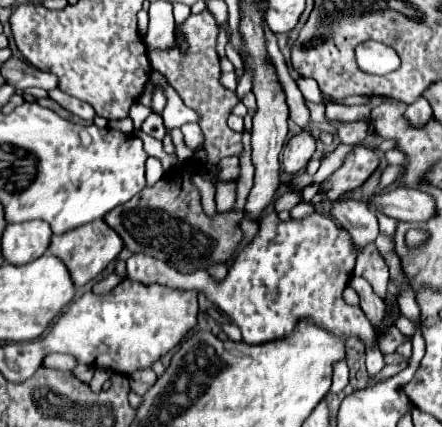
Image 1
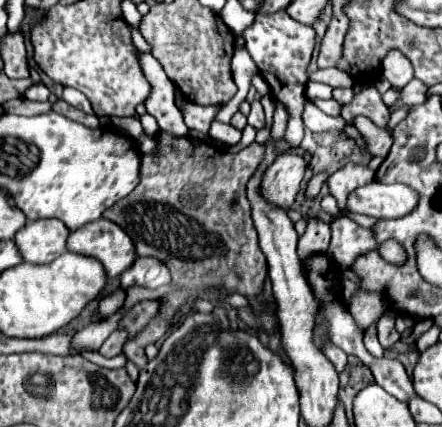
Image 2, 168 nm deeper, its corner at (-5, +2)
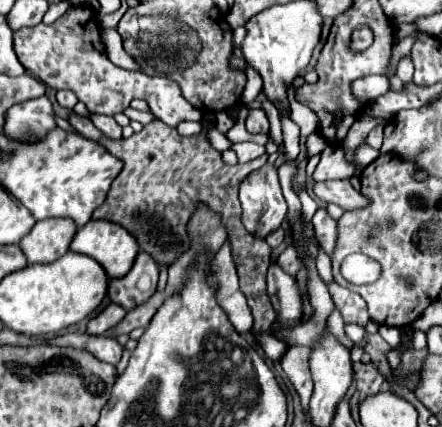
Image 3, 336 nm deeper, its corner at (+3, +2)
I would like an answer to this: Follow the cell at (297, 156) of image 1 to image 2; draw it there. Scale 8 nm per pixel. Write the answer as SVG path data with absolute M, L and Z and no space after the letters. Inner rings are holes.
M286 153L266 167L260 183L260 195L274 207L290 209L300 191L306 161L302 155Z

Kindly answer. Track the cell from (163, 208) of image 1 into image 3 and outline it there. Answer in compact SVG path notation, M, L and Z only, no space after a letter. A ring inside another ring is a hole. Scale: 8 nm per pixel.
M70 113L68 121L78 133L100 141L100 145L104 145L114 157L122 159L124 163L124 171L112 183L108 199L92 213L92 217L122 225L128 233L132 233L132 237L136 237L140 253L152 255L158 267L170 267L184 251L188 251L188 223L196 207L200 203L206 203L214 213L220 215L222 225L226 227L232 247L232 259L240 279L240 291L244 293L248 307L252 309L254 331L268 331L276 319L276 313L266 295L266 271L270 265L272 249L262 237L252 237L252 233L244 229L240 221L242 209L238 201L238 187L242 179L254 169L260 169L268 161L268 153L260 155L254 161L230 167L222 161L222 155L208 143L202 133L196 137L182 137L174 127L168 127L158 119L146 125L140 133L134 133L130 139L120 141L104 137L88 117L84 119L76 113Z

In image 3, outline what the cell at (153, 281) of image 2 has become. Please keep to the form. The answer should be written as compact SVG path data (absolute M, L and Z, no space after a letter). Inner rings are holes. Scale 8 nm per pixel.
M140 253L132 269L124 277L110 279L108 295L114 303L130 311L154 295L156 283L158 283L158 265L150 255Z

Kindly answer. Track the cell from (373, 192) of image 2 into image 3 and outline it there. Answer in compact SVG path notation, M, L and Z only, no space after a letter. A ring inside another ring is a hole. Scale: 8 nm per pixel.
M338 179L338 181L324 181L324 183L314 183L314 193L318 199L324 203L334 203L340 205L344 211L352 209L364 209L370 205L368 197L364 197L362 191L356 191L350 181Z

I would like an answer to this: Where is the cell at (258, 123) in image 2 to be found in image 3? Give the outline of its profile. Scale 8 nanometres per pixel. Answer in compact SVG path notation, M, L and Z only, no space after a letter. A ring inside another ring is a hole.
M250 109L248 117L246 117L246 129L250 133L268 133L270 123L268 123L268 117L264 115L262 109Z

